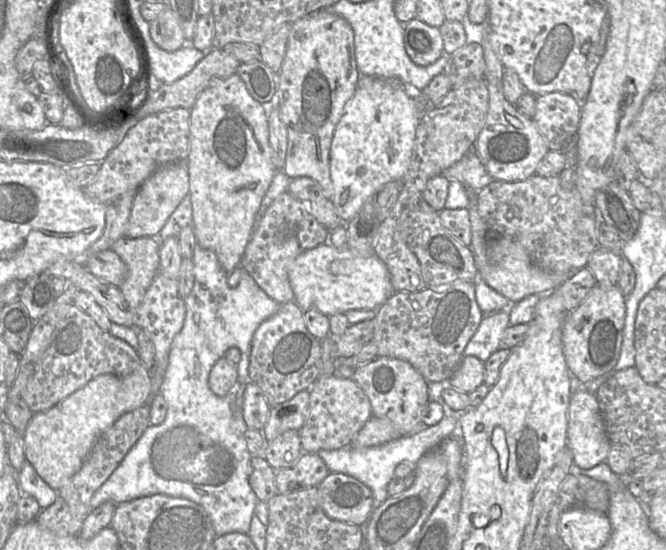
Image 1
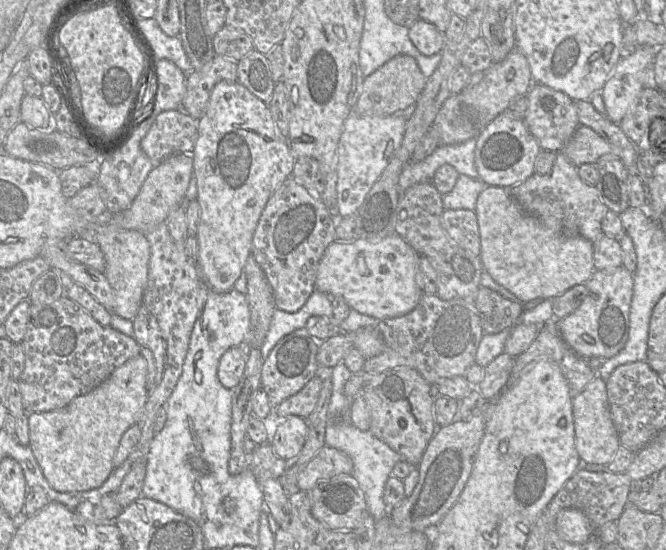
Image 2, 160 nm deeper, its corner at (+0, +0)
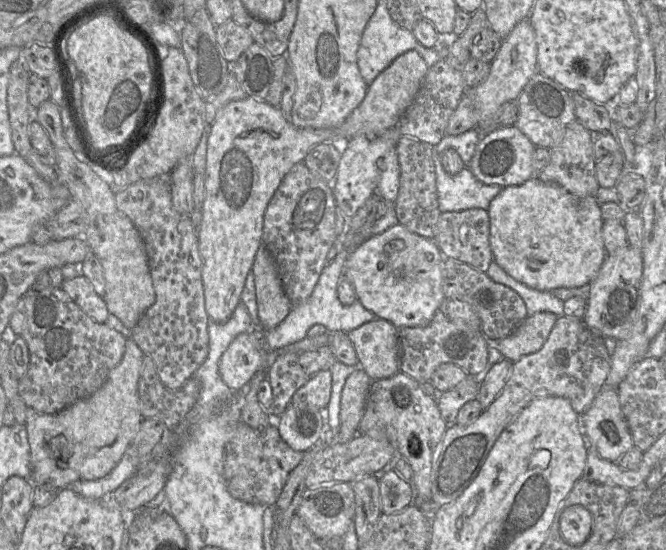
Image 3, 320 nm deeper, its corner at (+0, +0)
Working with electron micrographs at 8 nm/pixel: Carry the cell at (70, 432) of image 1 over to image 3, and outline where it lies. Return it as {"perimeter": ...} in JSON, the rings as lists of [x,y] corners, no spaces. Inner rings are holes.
{"perimeter":[[[129,337],[122,360],[94,394],[55,414],[40,414],[27,407],[25,426],[30,446],[30,481],[33,484],[70,487],[74,481],[100,479],[113,470],[128,451],[143,421],[138,383],[144,355]]]}

